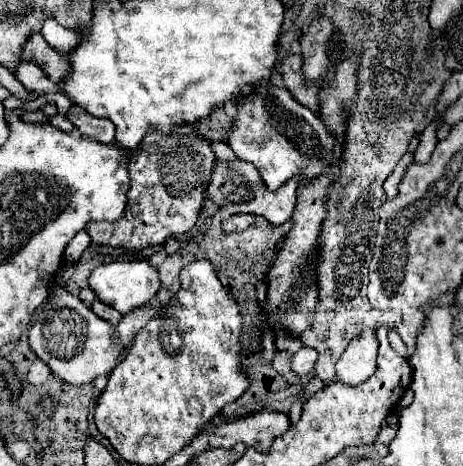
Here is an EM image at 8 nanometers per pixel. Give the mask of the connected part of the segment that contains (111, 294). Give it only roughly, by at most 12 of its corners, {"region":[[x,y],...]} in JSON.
{"region":[[110,261],[88,285],[120,313],[144,305],[158,291],[146,261]]}

